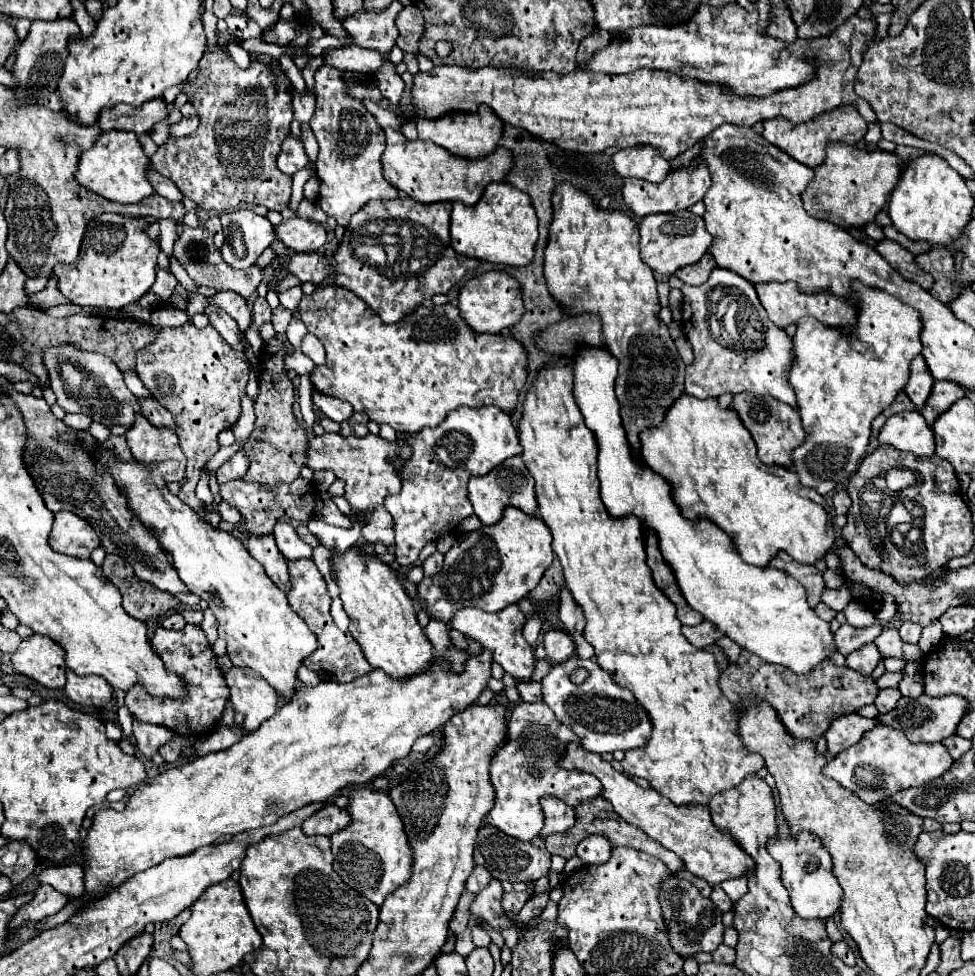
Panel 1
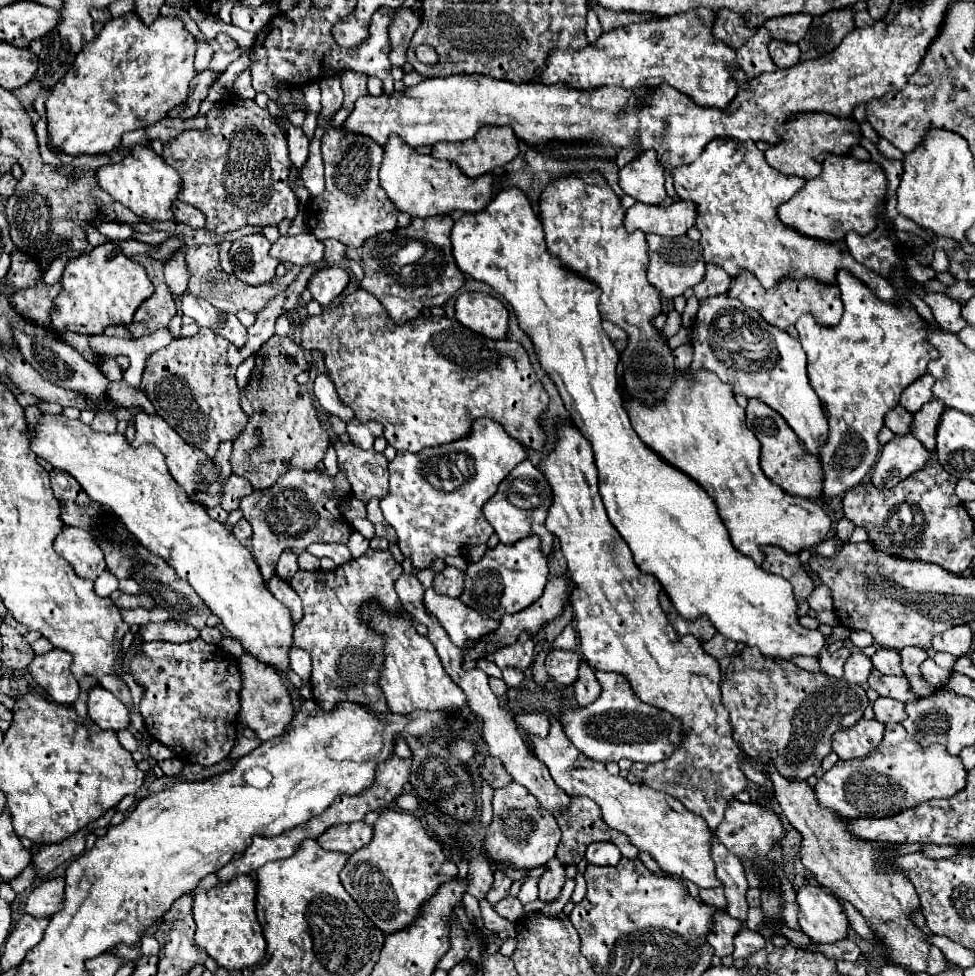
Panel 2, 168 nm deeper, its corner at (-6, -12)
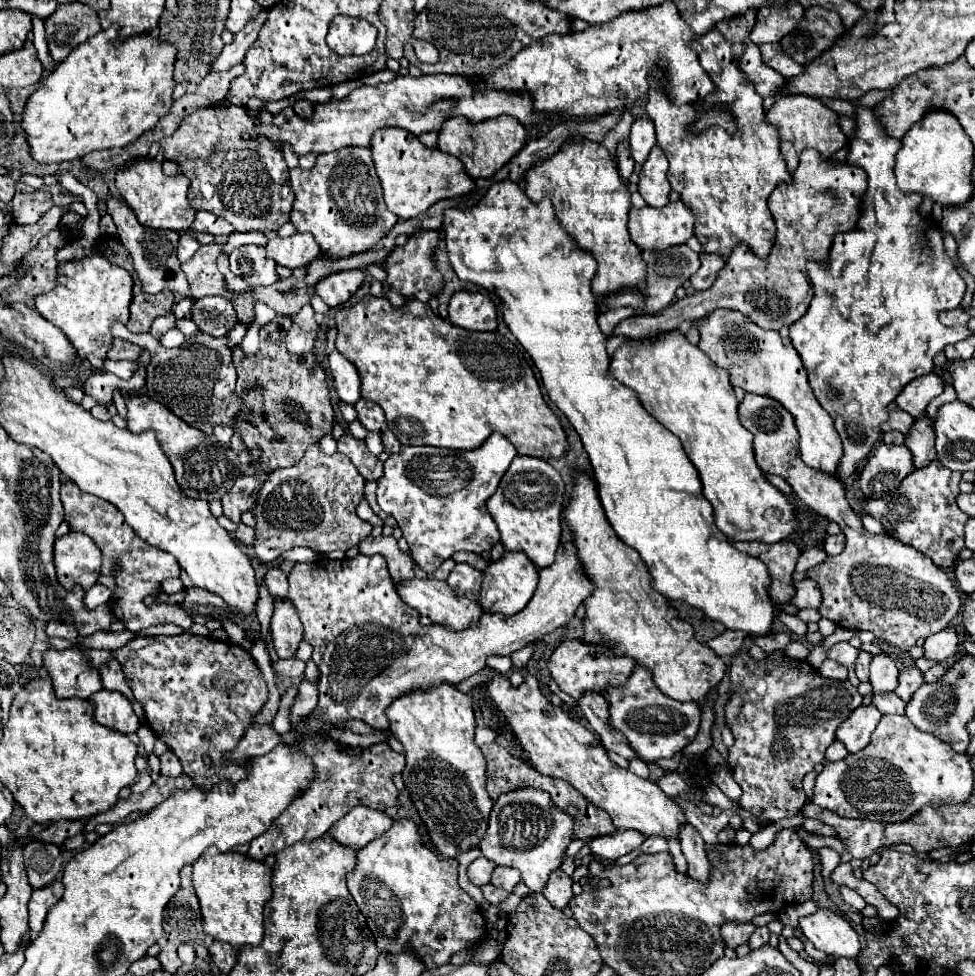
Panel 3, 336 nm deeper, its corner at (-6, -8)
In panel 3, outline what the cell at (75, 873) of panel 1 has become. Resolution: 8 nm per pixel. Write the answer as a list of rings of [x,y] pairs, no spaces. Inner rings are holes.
[[[53,880],[49,886],[33,890],[33,896],[29,900],[29,928],[33,934],[37,934],[43,928],[43,920],[47,916],[47,910],[59,902],[61,894],[63,894],[63,882],[61,880]]]

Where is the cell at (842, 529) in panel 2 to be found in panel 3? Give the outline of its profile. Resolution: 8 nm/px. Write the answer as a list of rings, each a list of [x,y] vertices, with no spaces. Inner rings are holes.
[[[833,534],[833,536],[827,536],[823,540],[823,550],[829,554],[829,556],[837,556],[841,554],[845,548],[845,536],[843,534]]]

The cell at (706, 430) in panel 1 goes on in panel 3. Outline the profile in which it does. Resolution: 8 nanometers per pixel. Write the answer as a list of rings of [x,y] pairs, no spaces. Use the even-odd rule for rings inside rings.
[[[679,330],[661,334],[655,344],[623,344],[609,372],[637,392],[643,408],[669,432],[673,432],[699,472],[703,494],[715,510],[717,528],[731,540],[783,542],[799,530],[799,510],[779,492],[755,462],[753,434],[737,418],[737,398],[727,370],[715,366]]]

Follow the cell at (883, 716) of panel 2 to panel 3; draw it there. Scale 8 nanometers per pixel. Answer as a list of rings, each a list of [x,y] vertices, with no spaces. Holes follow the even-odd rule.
[[[895,692],[873,694],[873,704],[879,708],[881,714],[905,714],[905,702]]]

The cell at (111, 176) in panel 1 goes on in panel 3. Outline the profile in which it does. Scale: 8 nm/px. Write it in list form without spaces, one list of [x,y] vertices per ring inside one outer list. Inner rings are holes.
[[[137,156],[131,162],[123,164],[121,170],[117,170],[115,186],[121,192],[127,206],[135,212],[137,220],[151,228],[169,228],[169,230],[189,230],[191,222],[195,218],[195,210],[189,206],[187,200],[187,188],[189,182],[183,174],[167,176],[163,174],[163,158],[149,158],[149,156]]]

